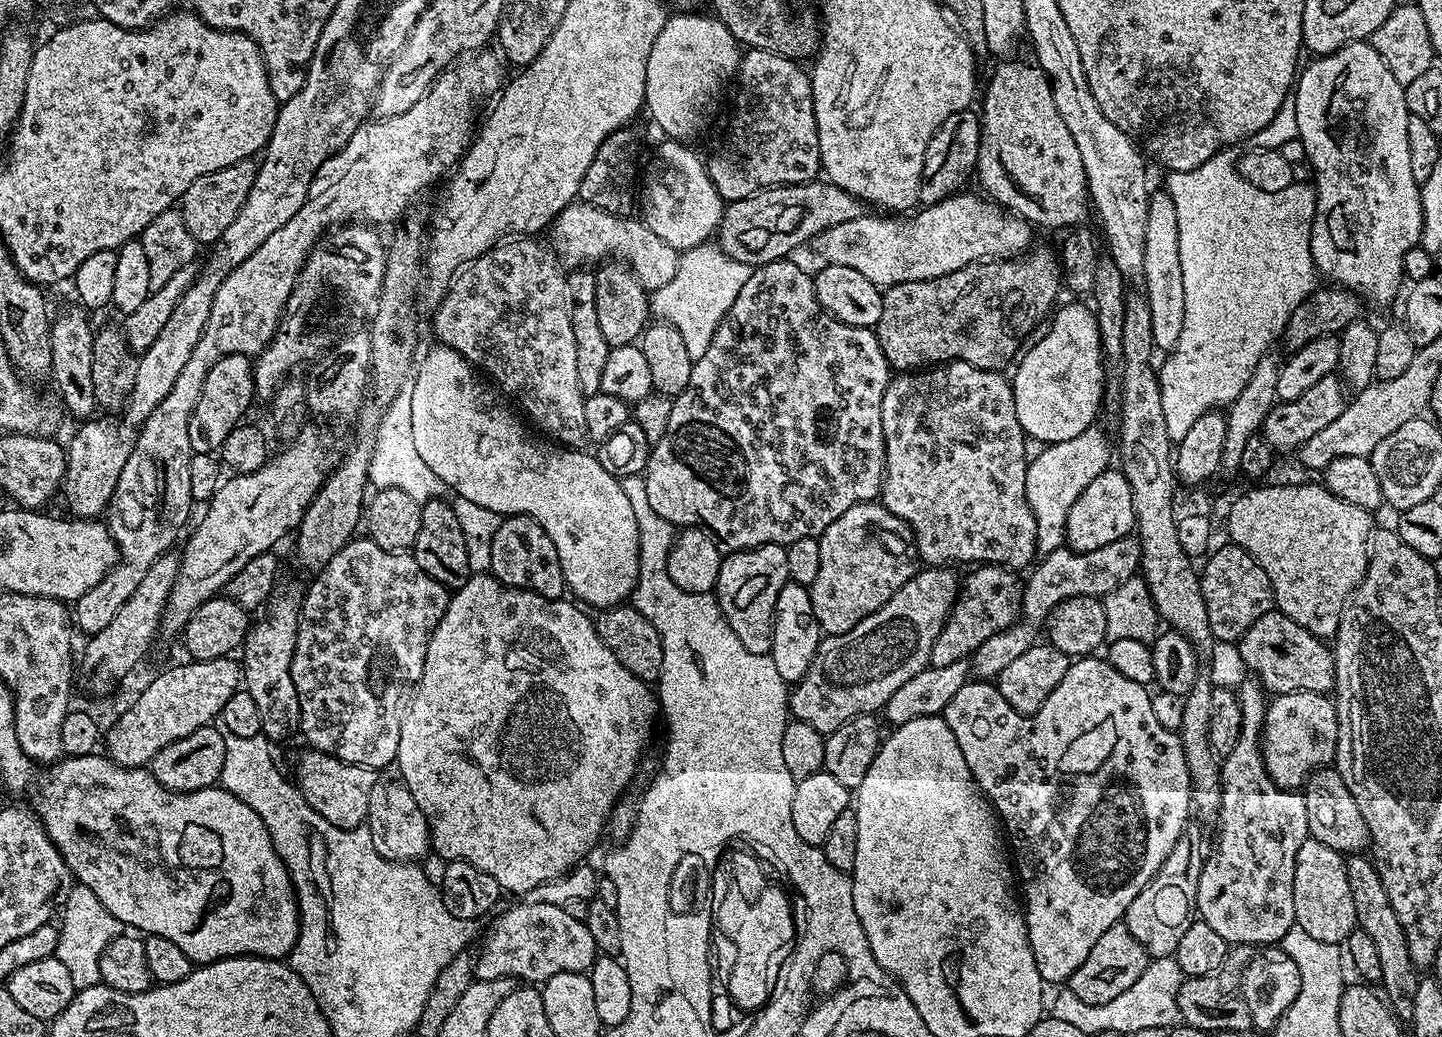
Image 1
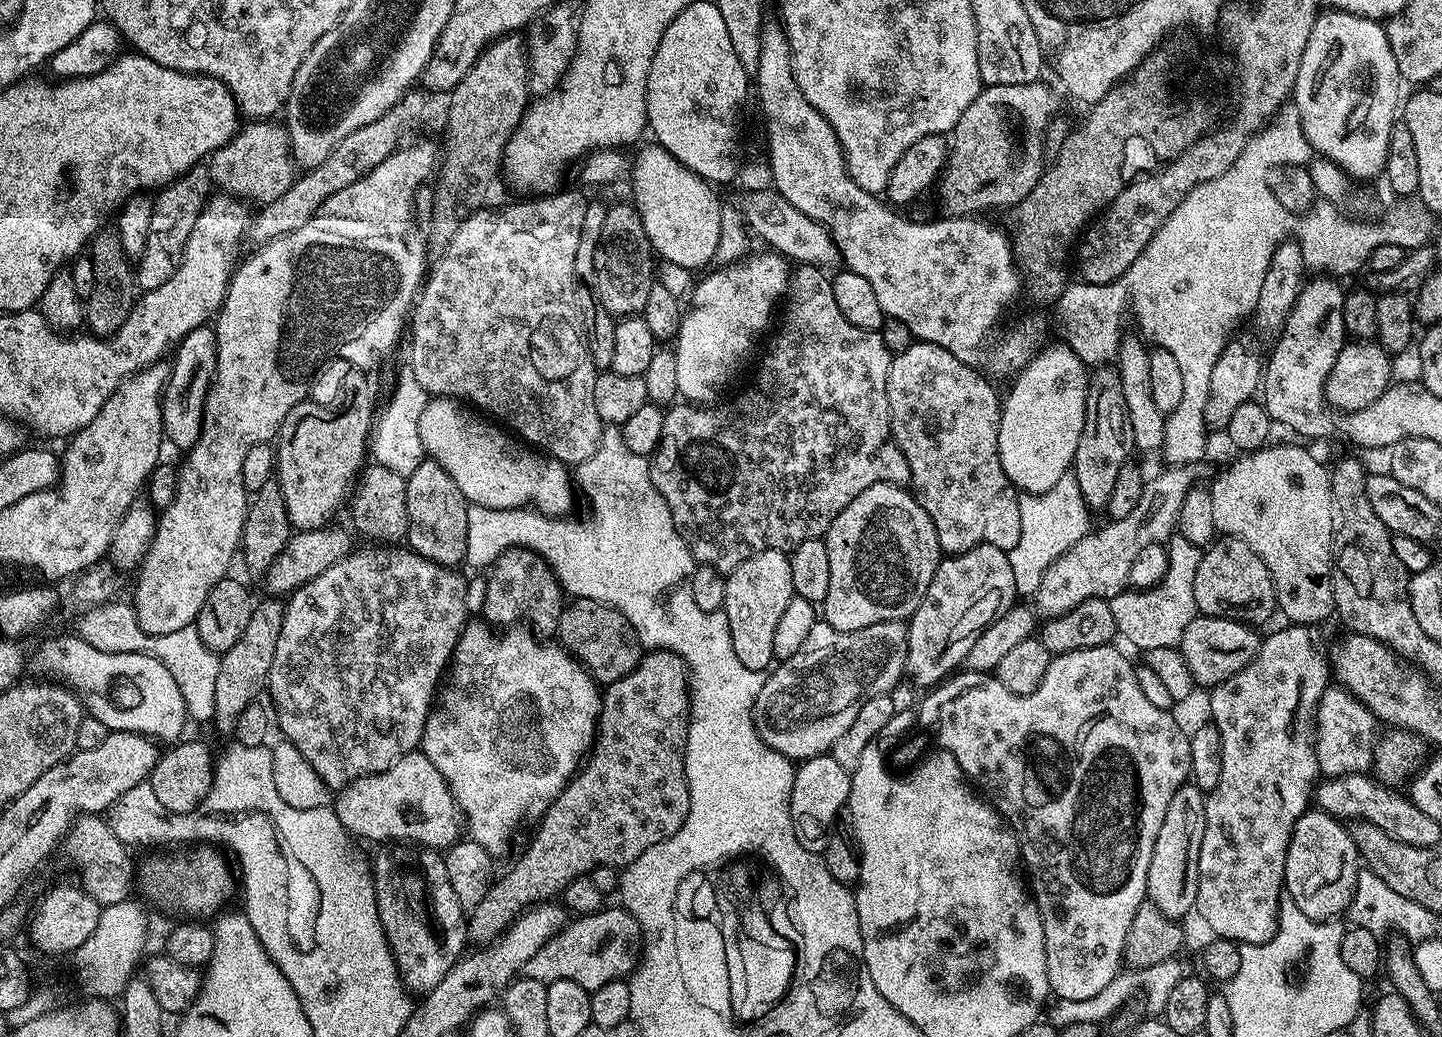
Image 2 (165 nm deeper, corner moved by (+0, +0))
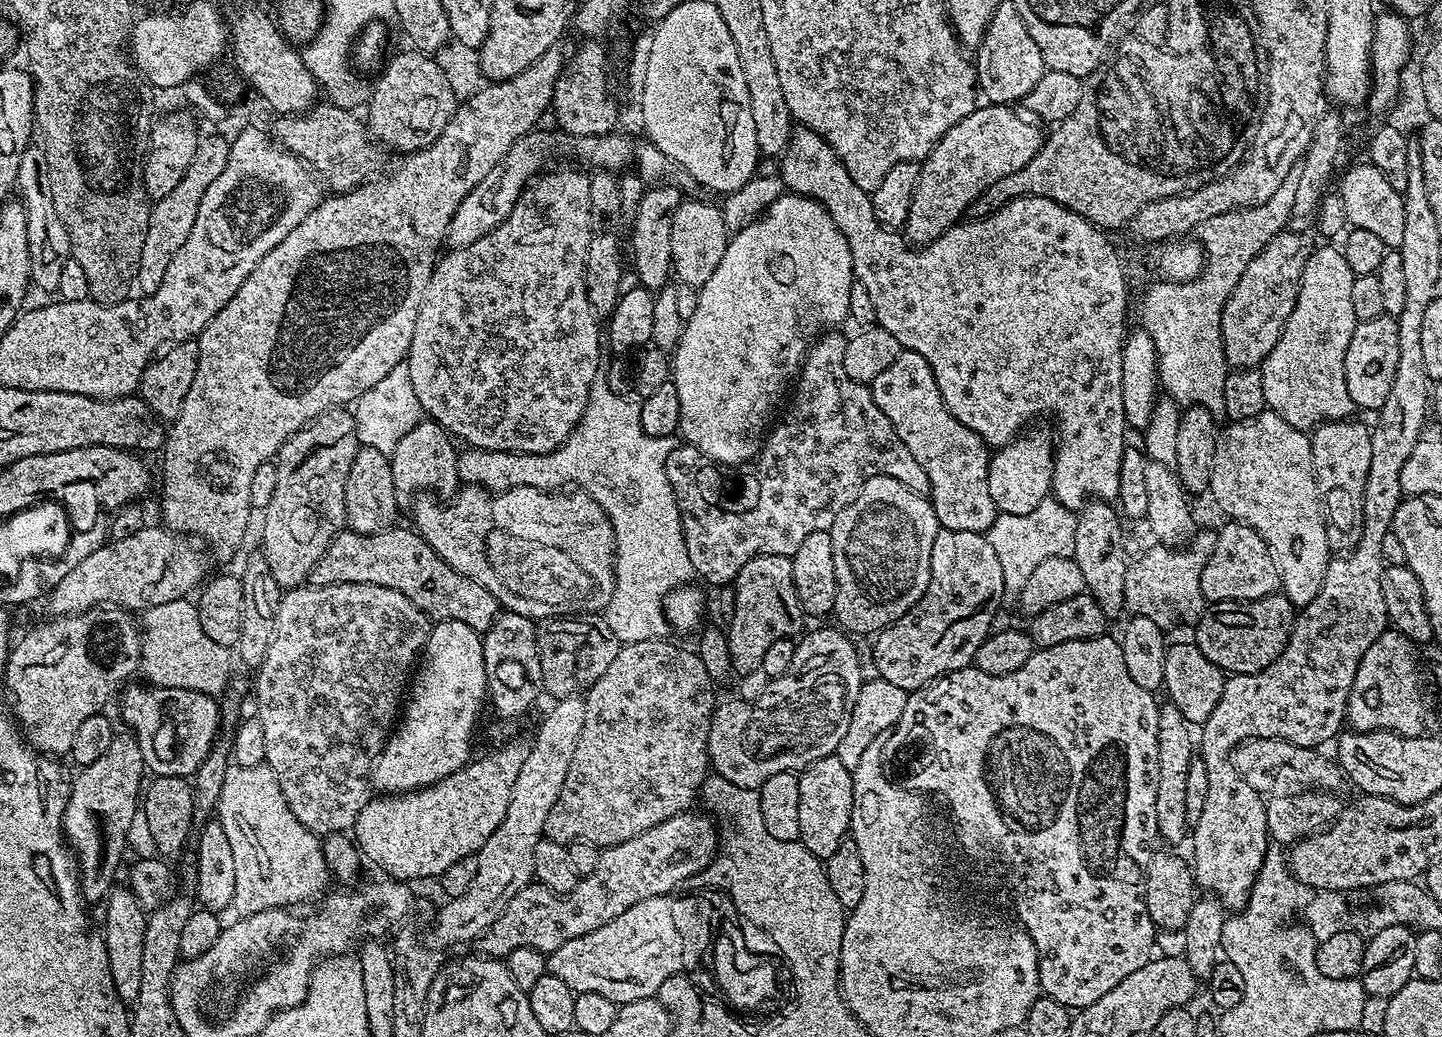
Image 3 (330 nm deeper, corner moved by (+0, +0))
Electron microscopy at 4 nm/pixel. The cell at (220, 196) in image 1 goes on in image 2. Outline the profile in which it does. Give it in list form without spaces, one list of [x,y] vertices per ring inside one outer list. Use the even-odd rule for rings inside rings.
[[[276,122],[245,123],[226,146],[212,153],[206,167],[221,193],[263,206],[290,190],[298,175],[298,165],[293,159],[287,128],[272,123]]]

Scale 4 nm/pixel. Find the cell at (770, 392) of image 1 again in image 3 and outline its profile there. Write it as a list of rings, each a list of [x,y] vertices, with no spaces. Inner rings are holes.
[[[829,330],[815,341],[814,347],[804,357],[791,389],[792,405],[767,433],[770,438],[786,436],[788,446],[782,454],[786,454],[784,464],[792,464],[792,468],[756,468],[751,462],[731,470],[715,462],[708,468],[674,468],[672,464],[678,460],[678,456],[666,458],[666,478],[670,478],[670,486],[678,502],[692,570],[706,583],[713,586],[731,585],[742,566],[746,566],[746,562],[755,556],[791,558],[798,546],[802,546],[803,540],[810,538],[810,534],[829,531],[838,514],[842,514],[842,510],[846,510],[846,506],[858,498],[865,482],[875,476],[893,476],[918,495],[929,495],[930,478],[926,478],[926,470],[922,470],[914,454],[906,450],[906,442],[898,438],[890,418],[878,410],[871,387],[854,382],[854,378],[846,374],[842,358],[848,341],[840,334],[839,331]]]

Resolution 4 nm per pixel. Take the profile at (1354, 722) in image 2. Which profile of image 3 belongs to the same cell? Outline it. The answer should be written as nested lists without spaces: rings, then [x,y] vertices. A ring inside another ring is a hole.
[[[1386,630],[1374,642],[1374,646],[1370,646],[1370,650],[1366,650],[1366,654],[1362,654],[1362,662],[1358,662],[1358,674],[1354,674],[1354,686],[1350,686],[1350,698],[1348,699],[1348,714],[1346,724],[1349,729],[1357,732],[1393,732],[1399,736],[1423,736],[1426,728],[1424,728],[1424,692],[1420,689],[1420,664],[1416,661],[1417,645],[1413,641],[1405,638],[1403,634],[1395,630]]]

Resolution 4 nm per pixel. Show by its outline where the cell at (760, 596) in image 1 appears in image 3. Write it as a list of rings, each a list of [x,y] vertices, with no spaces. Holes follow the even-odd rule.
[[[787,556],[750,558],[736,576],[734,587],[734,616],[727,629],[730,658],[733,673],[748,676],[760,672],[762,658],[766,658],[766,650],[774,642],[795,637],[801,631],[799,628],[806,623],[806,617],[794,590],[792,561]]]

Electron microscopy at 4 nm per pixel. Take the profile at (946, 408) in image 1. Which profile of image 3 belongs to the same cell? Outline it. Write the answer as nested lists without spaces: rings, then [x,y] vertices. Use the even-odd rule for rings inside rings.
[[[901,351],[894,363],[872,380],[870,387],[878,410],[890,418],[898,438],[906,442],[906,450],[910,450],[918,466],[926,470],[932,509],[940,527],[987,533],[998,515],[987,481],[990,449],[970,426],[962,426],[962,422],[950,414],[930,370],[930,362],[917,352]]]

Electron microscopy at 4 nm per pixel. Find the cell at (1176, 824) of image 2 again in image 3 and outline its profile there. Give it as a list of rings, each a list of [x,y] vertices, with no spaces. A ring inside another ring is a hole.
[[[1170,702],[1161,707],[1158,726],[1160,727],[1158,730],[1158,778],[1154,794],[1154,814],[1158,836],[1161,841],[1169,840],[1172,844],[1180,844],[1183,840],[1185,843],[1190,832],[1190,825],[1186,818],[1186,773],[1190,771],[1190,762],[1194,759],[1194,732],[1189,727],[1188,720],[1182,718],[1182,714],[1178,714],[1178,710]]]

